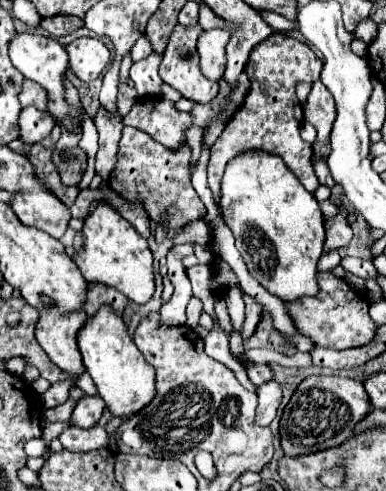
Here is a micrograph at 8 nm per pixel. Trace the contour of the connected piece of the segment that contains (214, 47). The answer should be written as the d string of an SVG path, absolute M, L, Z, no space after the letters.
M221 28L203 30L203 34L197 40L197 50L201 56L201 72L211 80L221 80L225 72L225 46L229 40L229 32Z

